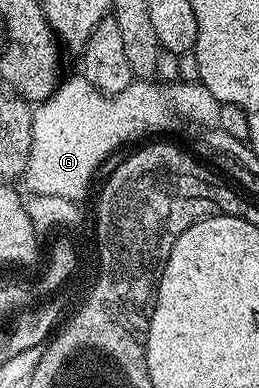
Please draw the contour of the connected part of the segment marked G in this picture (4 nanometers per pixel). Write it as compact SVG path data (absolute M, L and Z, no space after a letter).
M82 74L63 79L50 99L39 101L33 107L30 158L27 159L27 168L22 177L23 183L26 182L28 186L27 191L38 195L62 196L80 202L87 194L96 170L114 150L146 132L158 129L175 115L204 127L204 130L219 127L222 103L199 80L180 80L171 87L161 87L153 81L134 80L119 94L110 95L97 89Z

